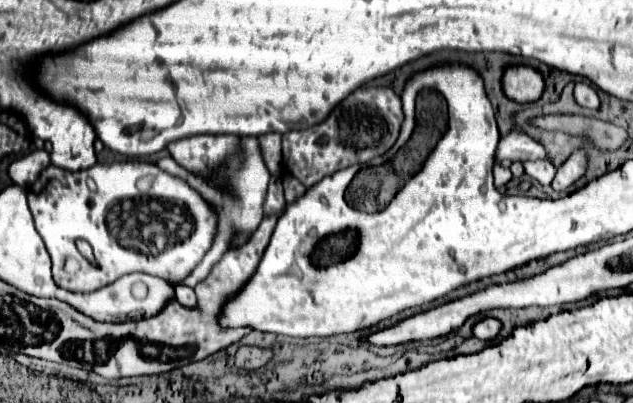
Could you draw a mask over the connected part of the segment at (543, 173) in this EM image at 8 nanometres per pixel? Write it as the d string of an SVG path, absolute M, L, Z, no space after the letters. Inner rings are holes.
M535 160L535 162L523 162L523 164L525 164L525 174L545 186L551 184L551 180L557 172L557 168L547 160Z

